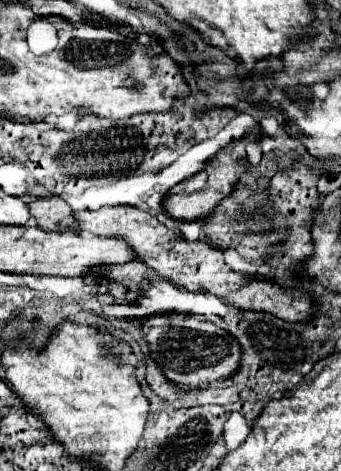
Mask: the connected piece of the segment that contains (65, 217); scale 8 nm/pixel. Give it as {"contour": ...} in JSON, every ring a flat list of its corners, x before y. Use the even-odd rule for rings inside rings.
{"contour":[[45,197,29,203,31,217,43,231,81,231,71,207,61,197]]}

